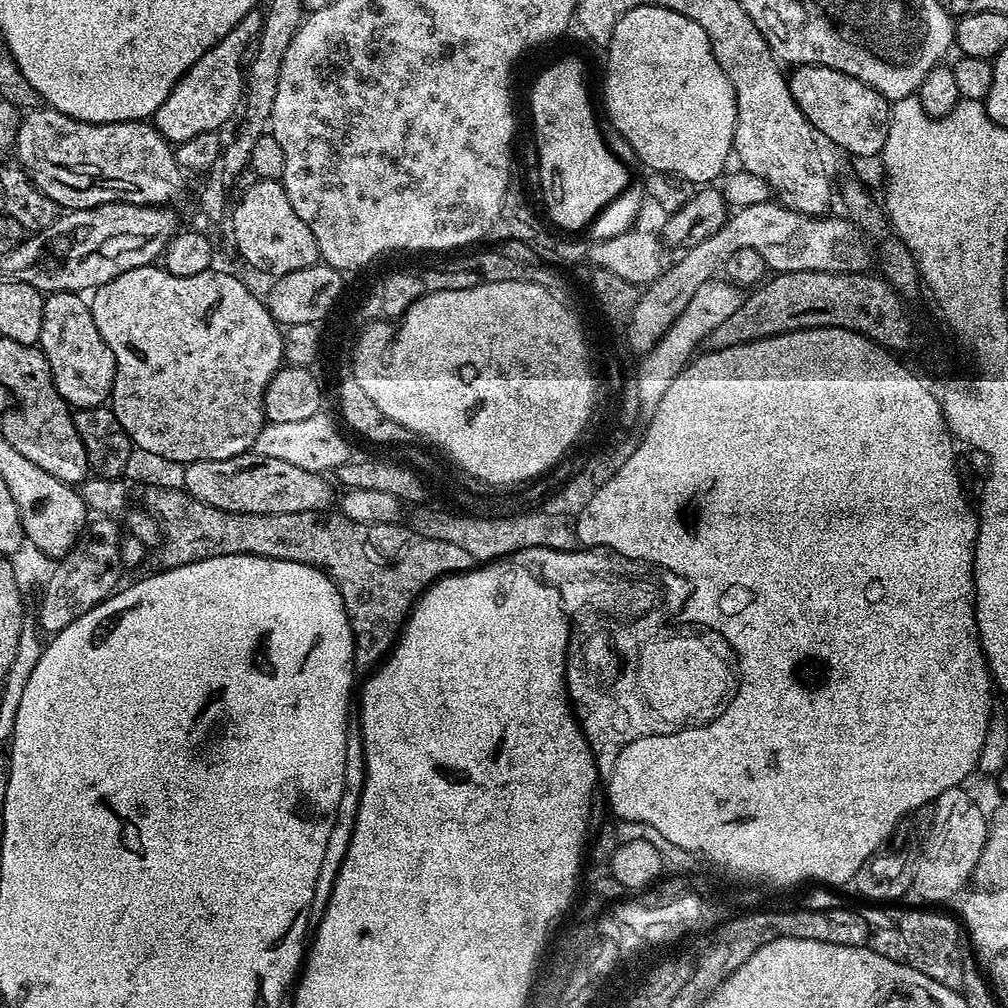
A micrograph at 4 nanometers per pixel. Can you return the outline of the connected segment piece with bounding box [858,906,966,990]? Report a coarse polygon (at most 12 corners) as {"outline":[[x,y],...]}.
{"outline":[[864,906],[872,944],[896,932],[912,968],[961,989],[961,925],[942,914]]}

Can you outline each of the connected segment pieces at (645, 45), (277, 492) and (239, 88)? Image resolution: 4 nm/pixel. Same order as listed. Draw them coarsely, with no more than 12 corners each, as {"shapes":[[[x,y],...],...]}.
{"shapes":[[[638,6],[606,45],[607,123],[708,186],[736,88],[706,30]],[[254,451],[196,460],[183,491],[242,514],[331,509],[319,472]],[[246,14],[184,71],[156,128],[175,146],[223,129],[245,95]]]}

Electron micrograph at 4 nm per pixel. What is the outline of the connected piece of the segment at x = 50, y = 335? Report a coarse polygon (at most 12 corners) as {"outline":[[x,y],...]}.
{"outline":[[83,295],[44,297],[38,345],[73,409],[111,397],[116,363]]}

